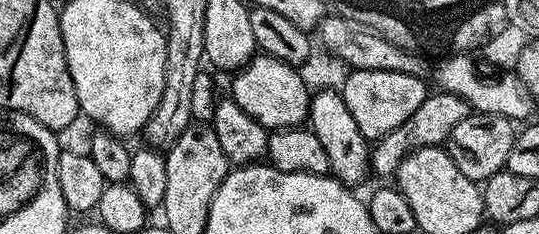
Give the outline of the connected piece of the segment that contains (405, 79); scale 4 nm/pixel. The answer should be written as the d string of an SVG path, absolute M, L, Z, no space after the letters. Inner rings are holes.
M351 69L341 88L345 107L353 114L353 120L361 130L361 135L369 143L381 140L389 131L397 131L428 95L426 80L413 75L399 74L397 71Z

